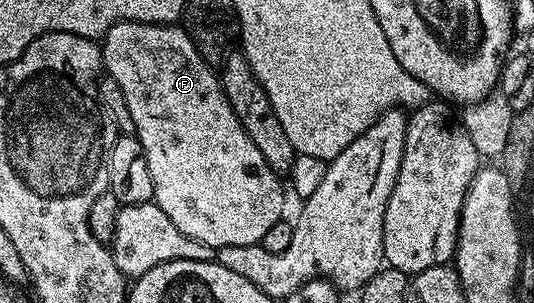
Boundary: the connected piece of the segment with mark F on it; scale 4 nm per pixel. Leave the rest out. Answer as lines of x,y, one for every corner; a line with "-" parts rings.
119,21
113,27
109,27
107,33
103,34
101,48
106,76
112,77
117,83
117,87
121,87
121,95
125,95
125,107
129,107
129,115
133,119
135,128
133,135
145,151
145,163
149,163
149,175
153,179
153,191
155,192
153,204
161,207
161,211
165,211
165,215
169,215
169,220
177,226
177,231
181,231
181,235
189,235
189,239
197,239
197,243
205,243
216,251
221,247
260,244
265,231
269,231
269,227
273,227
273,223
284,220
283,189
285,193
285,185
284,182
283,185
279,182
282,181
280,174
274,173
269,167
269,163
265,163
261,151
257,151
257,147
253,144
253,139
249,139
241,119
237,119
237,115
225,95
222,80
217,76
216,70
208,65
207,60
197,51
190,32
178,24
150,25
140,21

